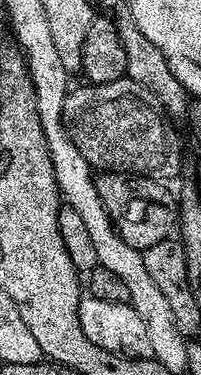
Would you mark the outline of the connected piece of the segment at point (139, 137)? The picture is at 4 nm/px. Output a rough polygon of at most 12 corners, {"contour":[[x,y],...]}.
{"contour":[[124,76],[70,88],[61,122],[90,169],[169,183],[181,137]]}

